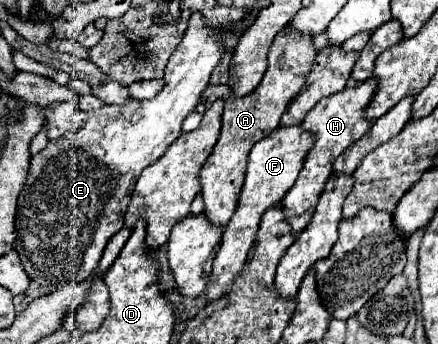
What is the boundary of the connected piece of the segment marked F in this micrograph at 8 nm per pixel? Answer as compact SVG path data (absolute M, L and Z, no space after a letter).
M288 127L288 131L272 131L268 137L260 139L258 143L254 143L250 155L248 155L248 169L246 169L246 179L238 197L238 205L236 211L232 215L232 219L228 221L228 225L224 227L222 239L216 247L216 255L212 261L212 273L210 279L206 283L206 301L218 301L224 297L224 293L230 289L232 279L242 271L248 251L256 239L256 231L258 231L258 223L264 215L266 209L274 207L276 203L280 203L280 199L284 197L284 193L294 185L298 171L302 169L302 161L308 153L308 149L312 147L312 135L306 133L300 127Z

